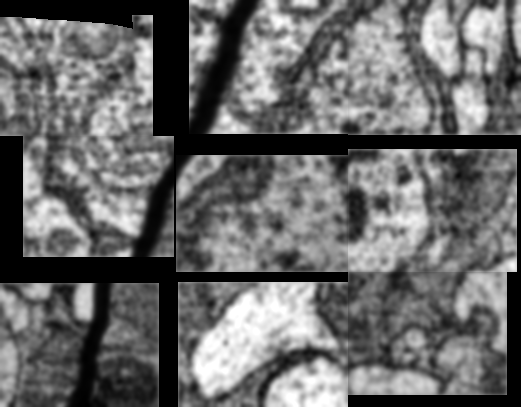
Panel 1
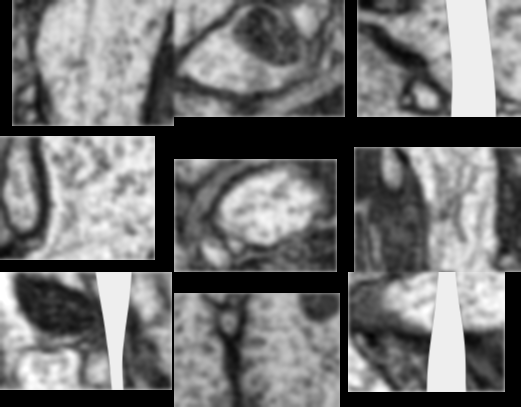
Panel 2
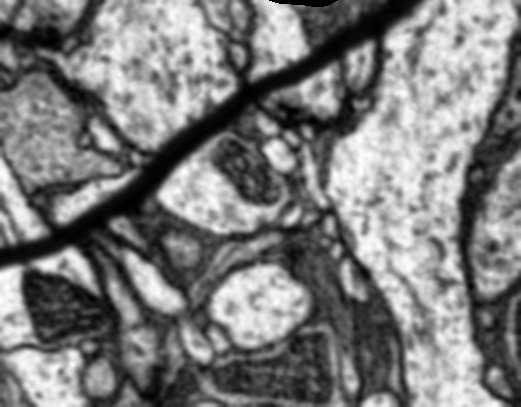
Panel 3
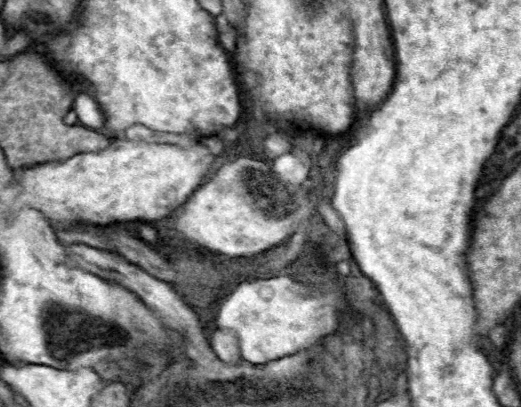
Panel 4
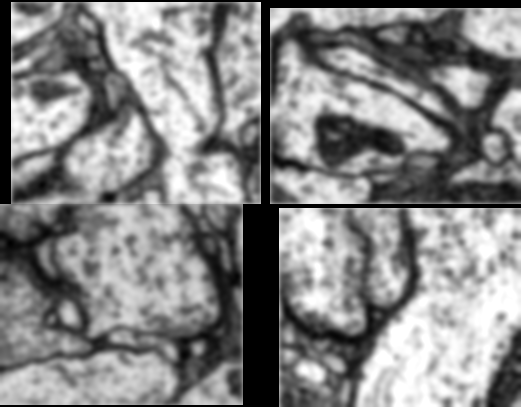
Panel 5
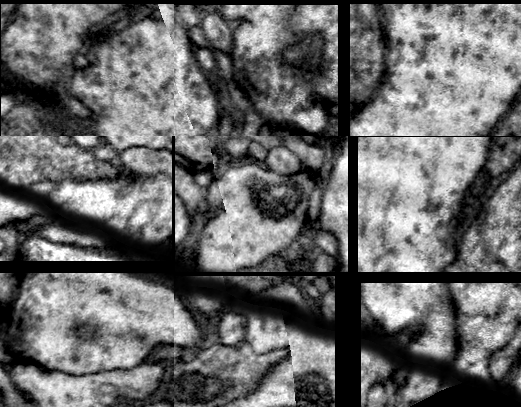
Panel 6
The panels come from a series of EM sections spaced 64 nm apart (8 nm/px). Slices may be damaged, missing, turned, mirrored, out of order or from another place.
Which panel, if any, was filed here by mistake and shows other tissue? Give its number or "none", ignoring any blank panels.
1

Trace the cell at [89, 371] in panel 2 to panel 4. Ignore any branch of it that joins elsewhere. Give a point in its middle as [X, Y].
[113, 402]

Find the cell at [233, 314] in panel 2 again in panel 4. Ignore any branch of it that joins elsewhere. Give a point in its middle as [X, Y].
[227, 38]

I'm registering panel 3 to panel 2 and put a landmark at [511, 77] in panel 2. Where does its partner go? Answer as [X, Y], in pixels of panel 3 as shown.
[151, 128]

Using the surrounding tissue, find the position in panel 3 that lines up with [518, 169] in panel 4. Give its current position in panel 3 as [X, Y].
[510, 155]

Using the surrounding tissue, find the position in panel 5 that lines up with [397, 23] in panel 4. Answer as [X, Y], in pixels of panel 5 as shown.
[415, 230]

